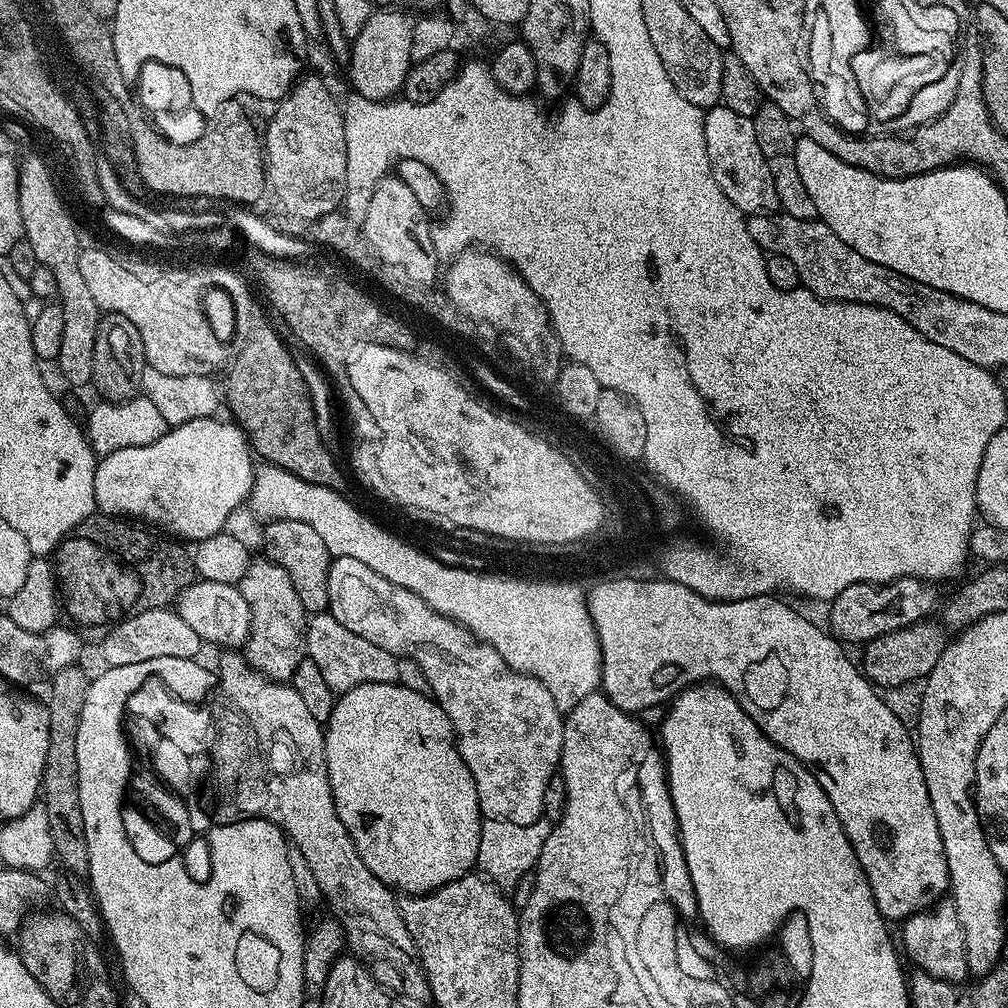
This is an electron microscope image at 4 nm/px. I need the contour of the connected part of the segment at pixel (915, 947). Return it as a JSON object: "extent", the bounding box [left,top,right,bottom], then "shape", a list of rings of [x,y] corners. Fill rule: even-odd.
{"extent":[899,898,969,982],"shape":[[[944,898],[933,907],[917,910],[903,921],[901,928],[904,929],[900,932],[899,943],[903,955],[907,959],[909,956],[919,971],[949,982],[960,982],[963,976],[969,975],[968,955],[964,949],[964,927],[962,922],[958,922],[958,910],[951,899]]]}

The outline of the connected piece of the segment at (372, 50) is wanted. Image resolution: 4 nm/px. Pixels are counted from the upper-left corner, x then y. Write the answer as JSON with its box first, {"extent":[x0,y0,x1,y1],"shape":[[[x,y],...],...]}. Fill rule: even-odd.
{"extent":[346,10,414,100],"shape":[[[391,10],[392,12],[373,11],[372,16],[366,22],[366,26],[362,26],[362,30],[352,40],[352,56],[348,59],[346,71],[352,79],[351,91],[355,95],[366,98],[367,100],[385,100],[393,99],[403,89],[404,79],[409,68],[412,67],[414,61],[410,54],[410,42],[412,41],[413,21],[407,20],[405,13],[400,10]]]}

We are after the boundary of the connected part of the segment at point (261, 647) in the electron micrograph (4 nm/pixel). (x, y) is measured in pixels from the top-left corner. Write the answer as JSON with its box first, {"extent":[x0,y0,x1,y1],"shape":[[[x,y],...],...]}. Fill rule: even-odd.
{"extent":[238,558,309,681],"shape":[[[267,558],[253,559],[238,585],[242,598],[250,606],[252,629],[242,646],[242,655],[250,667],[270,680],[291,681],[298,662],[306,658],[306,630],[309,617],[290,582],[290,574]]]}

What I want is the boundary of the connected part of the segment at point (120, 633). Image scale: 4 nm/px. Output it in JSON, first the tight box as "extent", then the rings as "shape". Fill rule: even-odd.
{"extent":[100,607,202,667],"shape":[[[171,607],[151,608],[145,612],[133,612],[119,624],[103,633],[100,652],[107,667],[131,666],[134,662],[150,662],[150,658],[196,658],[201,654],[202,641]]]}

